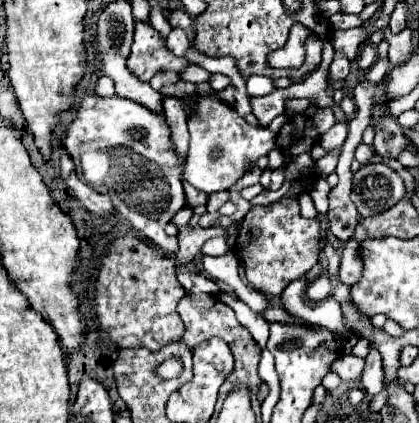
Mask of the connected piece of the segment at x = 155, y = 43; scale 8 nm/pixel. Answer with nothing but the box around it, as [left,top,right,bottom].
[127,22,189,82]

